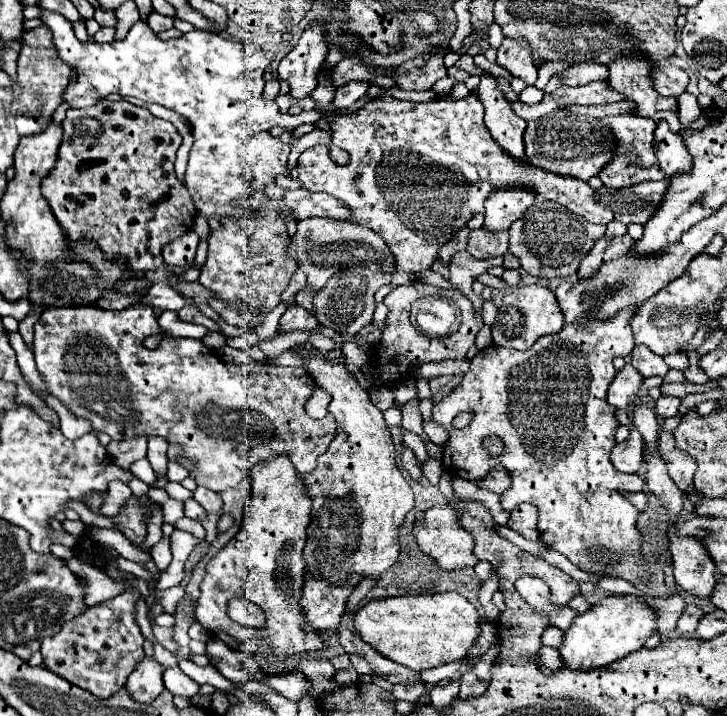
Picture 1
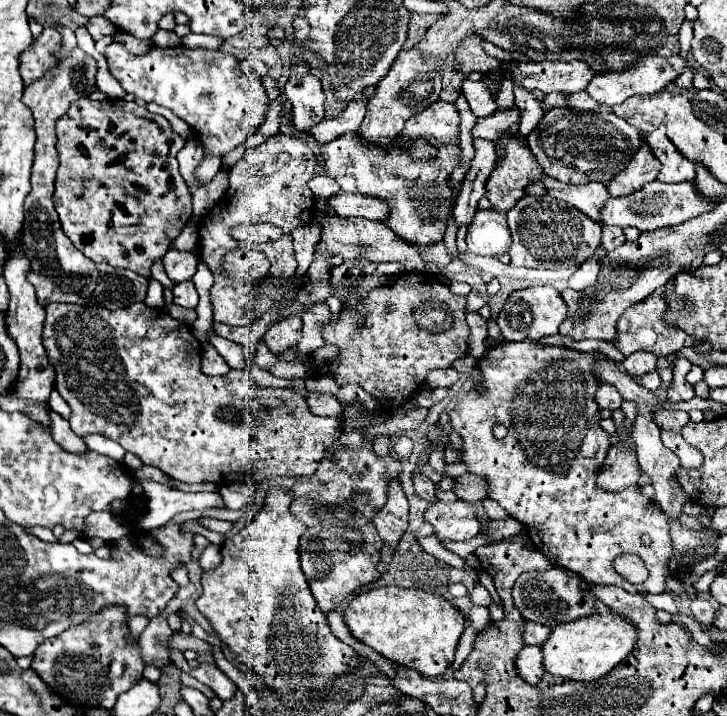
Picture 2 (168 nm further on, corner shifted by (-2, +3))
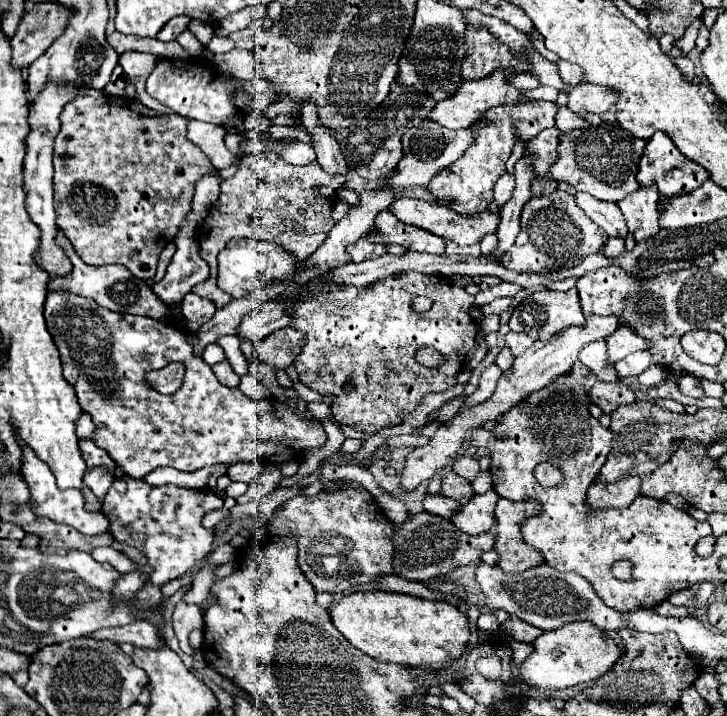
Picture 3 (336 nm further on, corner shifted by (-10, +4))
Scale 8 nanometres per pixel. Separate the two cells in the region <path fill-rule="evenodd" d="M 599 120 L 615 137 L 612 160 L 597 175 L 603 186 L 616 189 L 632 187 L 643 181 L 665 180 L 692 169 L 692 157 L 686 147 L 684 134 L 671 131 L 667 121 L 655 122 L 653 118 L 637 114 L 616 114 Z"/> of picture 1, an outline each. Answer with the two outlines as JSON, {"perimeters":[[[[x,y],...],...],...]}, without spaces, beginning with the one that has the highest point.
{"perimeters":[[[[616,114],[602,117],[600,123],[609,128],[615,137],[615,149],[612,160],[599,171],[598,177],[603,186],[620,189],[632,187],[643,181],[665,180],[664,172],[657,161],[654,142],[654,130],[657,122],[653,118],[642,117],[637,114]]],[[[665,120],[657,122],[653,148],[655,148],[657,161],[666,179],[692,169],[692,157],[686,147],[684,134],[671,131]]]]}

